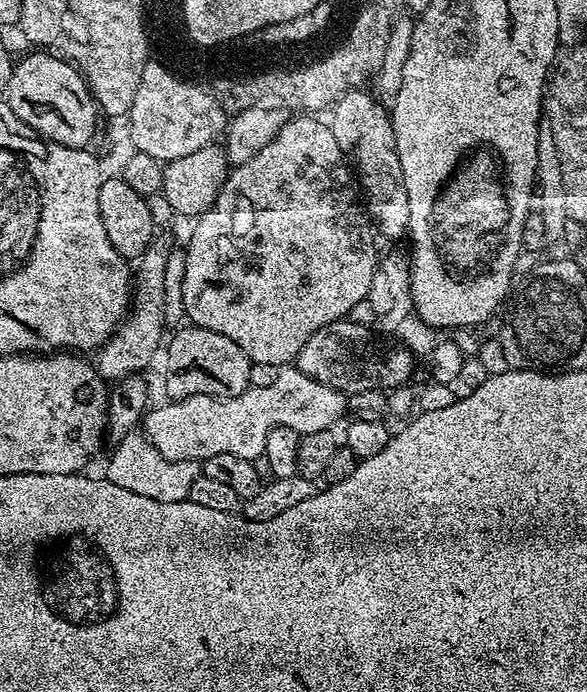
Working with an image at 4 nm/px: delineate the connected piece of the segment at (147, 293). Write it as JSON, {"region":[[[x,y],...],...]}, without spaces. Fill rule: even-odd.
{"region":[[[153,246],[139,257],[133,285],[133,299],[124,323],[121,323],[111,338],[98,352],[96,358],[97,371],[105,381],[115,382],[122,377],[135,375],[145,371],[144,368],[153,360],[162,346],[162,330],[164,331],[164,276],[167,268],[168,250]]]}

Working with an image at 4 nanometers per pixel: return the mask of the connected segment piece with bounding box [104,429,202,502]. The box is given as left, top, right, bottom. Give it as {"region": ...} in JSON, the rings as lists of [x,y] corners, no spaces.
{"region":[[[141,429],[126,434],[126,437],[113,447],[112,452],[104,472],[105,479],[112,485],[158,502],[178,502],[187,499],[194,479],[202,474],[201,461],[164,458]]]}

